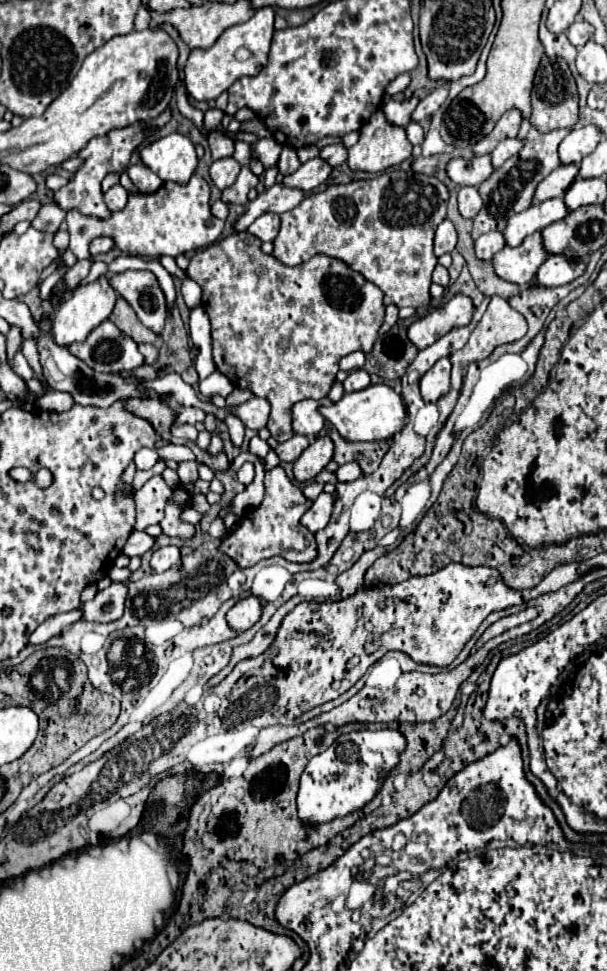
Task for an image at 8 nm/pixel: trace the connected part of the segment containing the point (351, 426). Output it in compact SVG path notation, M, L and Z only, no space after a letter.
M369 385L363 391L355 393L345 393L341 401L329 405L329 407L319 407L319 413L333 423L333 427L339 431L339 435L345 441L387 441L395 433L399 433L405 425L405 405L403 399L387 385Z

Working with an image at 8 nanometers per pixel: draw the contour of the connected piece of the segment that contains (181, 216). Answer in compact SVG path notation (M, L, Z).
M193 175L183 187L179 183L163 183L153 193L129 195L125 209L111 215L111 219L93 219L79 211L69 211L65 217L69 225L69 249L77 259L89 259L89 243L97 237L113 239L115 247L129 255L171 255L193 253L211 245L223 231L223 221L211 215L209 185L203 177Z

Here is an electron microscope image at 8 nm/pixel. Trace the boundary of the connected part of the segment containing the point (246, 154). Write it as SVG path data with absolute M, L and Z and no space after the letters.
M226 131L226 135L235 143L234 159L239 162L241 166L249 166L251 159L250 144L238 140L235 133Z

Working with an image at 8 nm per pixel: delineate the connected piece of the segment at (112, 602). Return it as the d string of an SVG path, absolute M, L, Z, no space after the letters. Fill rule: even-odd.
M113 583L111 587L97 593L97 597L89 603L85 603L83 619L87 621L115 621L123 615L123 603L127 595L125 583Z

